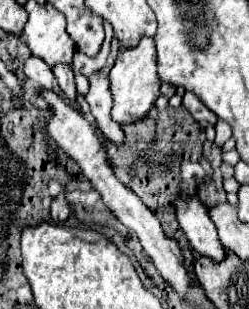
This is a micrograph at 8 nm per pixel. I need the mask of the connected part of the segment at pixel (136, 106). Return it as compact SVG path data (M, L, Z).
M143 37L137 47L123 49L121 55L117 55L117 61L109 73L111 79L111 93L113 93L113 111L111 117L117 123L133 123L135 119L143 119L143 115L149 113L149 109L155 105L157 97L161 95L161 79L157 75L157 53L155 43L151 37Z

